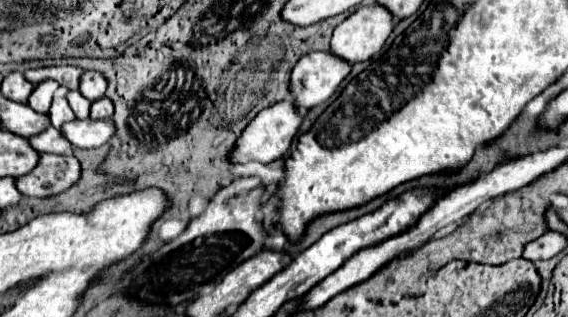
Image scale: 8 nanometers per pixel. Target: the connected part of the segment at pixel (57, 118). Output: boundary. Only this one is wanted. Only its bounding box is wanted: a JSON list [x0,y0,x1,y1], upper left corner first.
[49,97,75,129]

